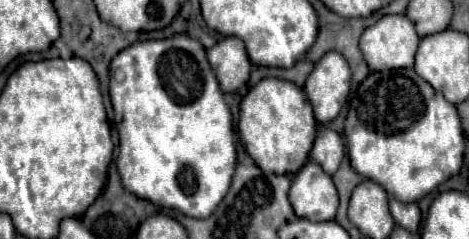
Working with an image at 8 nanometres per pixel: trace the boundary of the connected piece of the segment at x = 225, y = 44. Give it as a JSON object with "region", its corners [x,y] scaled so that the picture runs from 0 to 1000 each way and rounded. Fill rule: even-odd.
{"region":[[[507,155],[469,163],[452,205],[443,205],[443,255],[478,389],[499,389],[529,347],[537,272],[520,180]]]}

